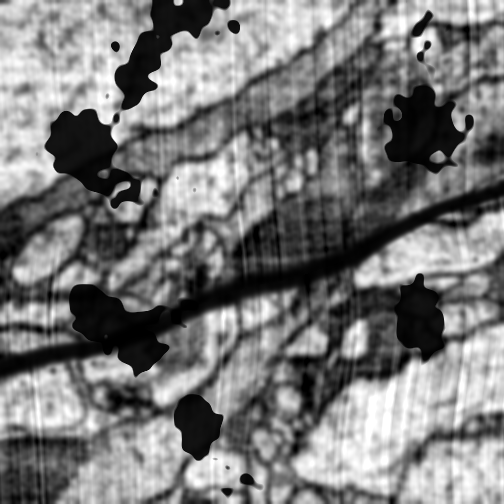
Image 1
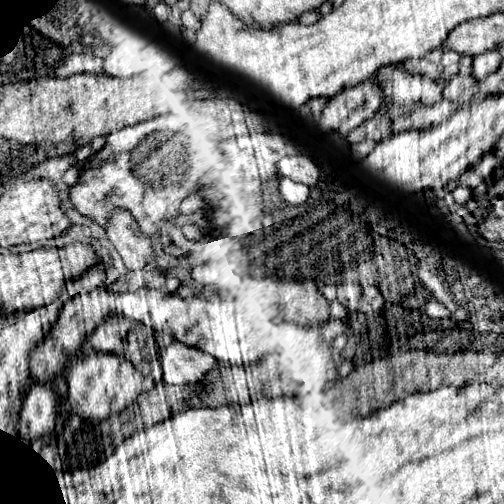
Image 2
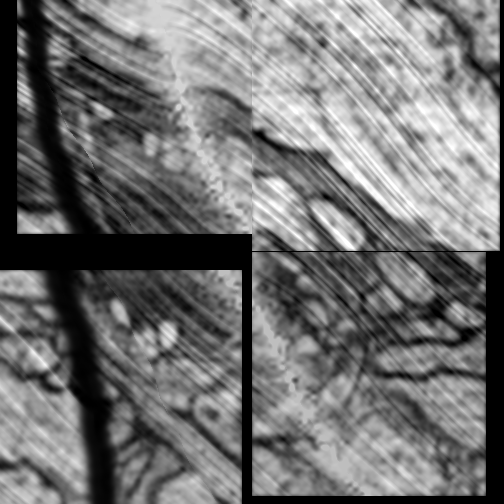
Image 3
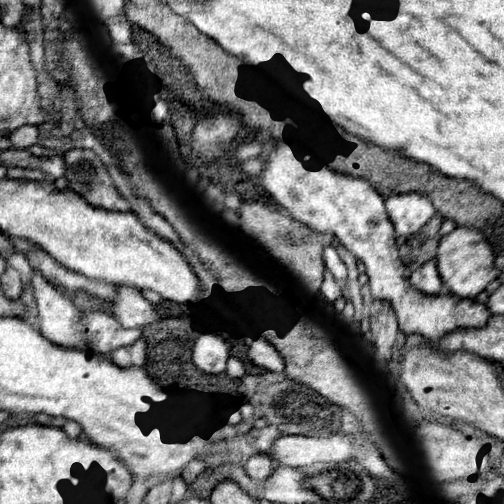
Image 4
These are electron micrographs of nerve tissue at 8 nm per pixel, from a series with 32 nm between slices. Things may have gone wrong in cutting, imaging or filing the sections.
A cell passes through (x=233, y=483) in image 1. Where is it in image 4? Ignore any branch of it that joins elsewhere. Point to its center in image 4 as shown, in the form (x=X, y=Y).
(x=289, y=450)

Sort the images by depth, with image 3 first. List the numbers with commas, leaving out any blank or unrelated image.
3, 1, 2, 4

